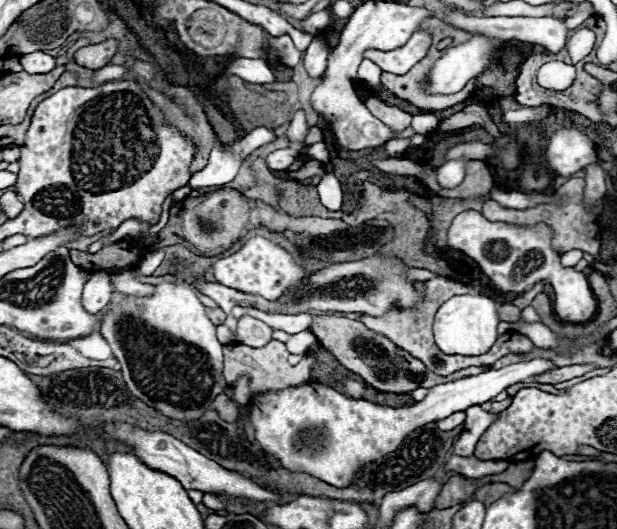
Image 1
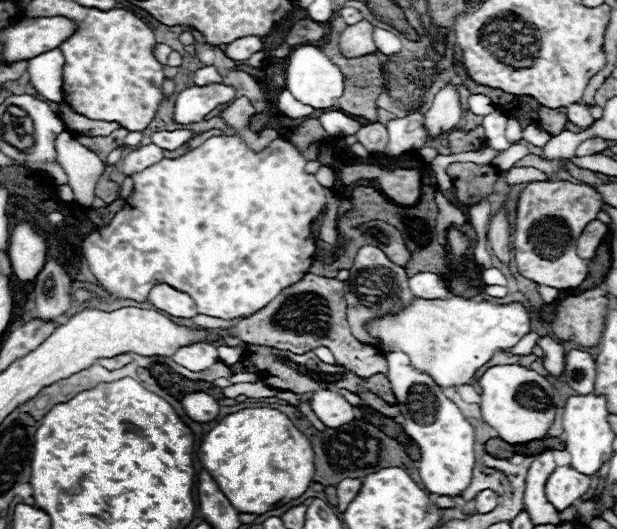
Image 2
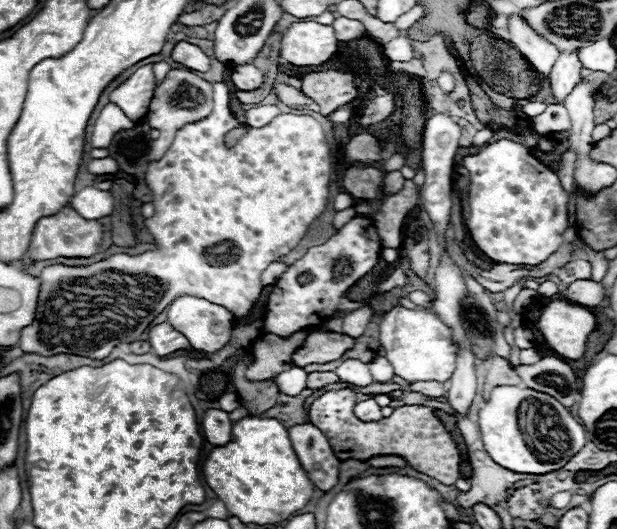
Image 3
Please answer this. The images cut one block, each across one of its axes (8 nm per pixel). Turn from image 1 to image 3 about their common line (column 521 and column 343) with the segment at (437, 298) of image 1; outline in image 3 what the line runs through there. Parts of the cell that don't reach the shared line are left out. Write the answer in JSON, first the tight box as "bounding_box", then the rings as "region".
{"bounding_box":[292,332,354,366],"region":[[[312,332],[306,342],[292,354],[292,364],[306,366],[312,362],[324,364],[338,360],[346,350],[354,346],[354,338],[338,332]]]}

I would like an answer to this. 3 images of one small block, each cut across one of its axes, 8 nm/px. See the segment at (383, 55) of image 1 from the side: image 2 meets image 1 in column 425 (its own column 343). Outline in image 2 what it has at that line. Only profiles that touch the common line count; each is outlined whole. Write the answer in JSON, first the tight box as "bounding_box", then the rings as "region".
{"bounding_box":[340,20,378,58],"region":[[[362,20],[356,26],[350,26],[348,34],[340,34],[340,52],[346,58],[376,54],[378,48],[372,40],[372,24]]]}

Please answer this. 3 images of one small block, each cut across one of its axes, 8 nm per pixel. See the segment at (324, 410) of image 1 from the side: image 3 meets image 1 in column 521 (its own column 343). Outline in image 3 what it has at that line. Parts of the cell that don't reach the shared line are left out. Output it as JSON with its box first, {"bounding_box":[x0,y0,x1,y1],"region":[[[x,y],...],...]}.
{"bounding_box":[334,360,372,386],"region":[[[346,360],[334,372],[342,382],[346,382],[350,386],[368,386],[368,384],[372,384],[372,374],[370,374],[368,364],[360,362],[360,360]]]}

